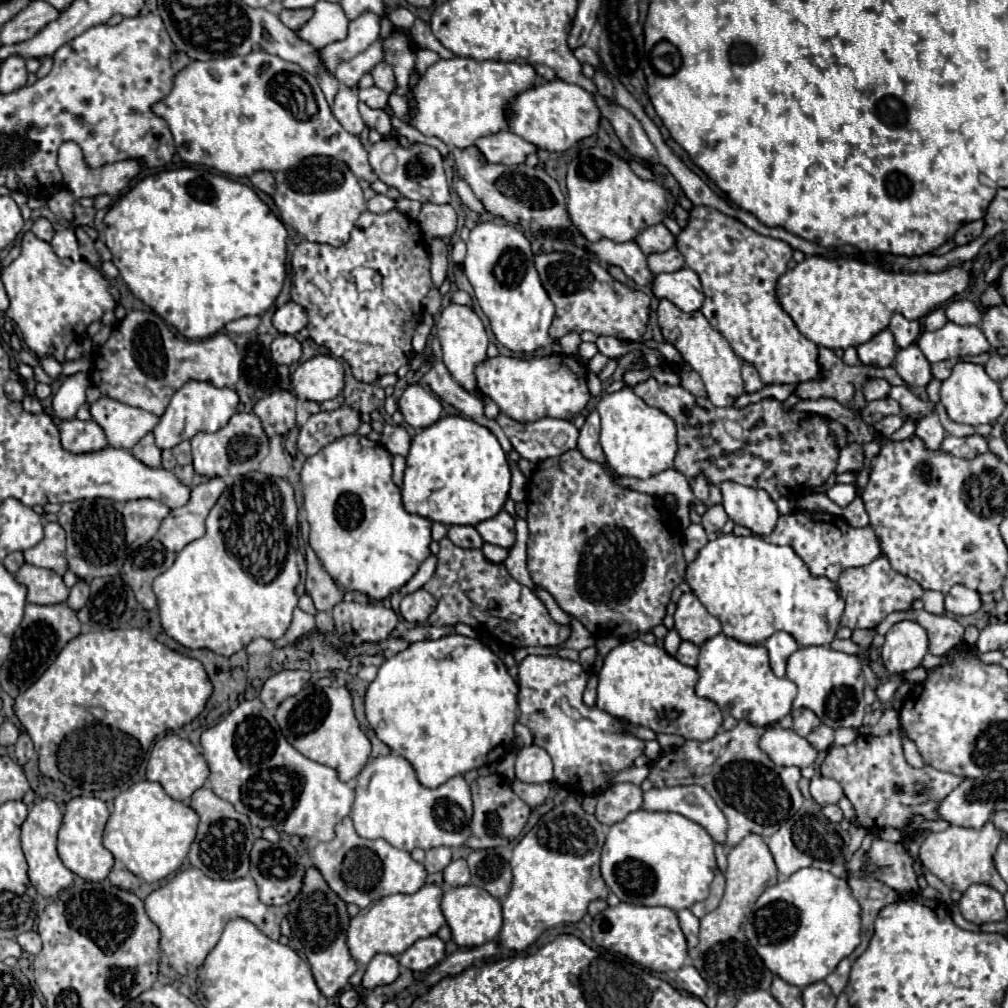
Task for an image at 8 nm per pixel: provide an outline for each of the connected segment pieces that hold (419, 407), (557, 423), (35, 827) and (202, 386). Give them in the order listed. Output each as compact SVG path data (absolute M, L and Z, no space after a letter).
M411 384L399 398L399 410L409 426L427 428L441 418L443 406L441 400L427 392L421 384Z
M507 414L497 416L497 424L503 428L513 448L521 458L541 462L553 456L561 456L577 446L579 430L569 420L541 418L535 422L515 422Z
M41 800L31 810L27 820L21 826L21 848L29 864L29 880L37 888L37 892L45 898L51 898L65 890L73 882L73 872L63 866L61 858L57 856L57 830L61 826L61 808L53 800Z
M187 382L173 394L161 422L153 430L157 446L161 450L175 448L181 440L191 440L197 432L217 432L237 412L237 404L239 396L233 388L215 388L207 382Z

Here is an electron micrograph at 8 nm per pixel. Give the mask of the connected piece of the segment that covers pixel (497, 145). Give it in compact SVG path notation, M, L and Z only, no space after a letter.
M511 130L483 136L475 142L475 146L481 150L481 154L489 162L497 162L497 164L505 164L505 166L521 164L521 162L525 162L525 158L529 154L537 152L535 144L523 140L521 136L517 136Z

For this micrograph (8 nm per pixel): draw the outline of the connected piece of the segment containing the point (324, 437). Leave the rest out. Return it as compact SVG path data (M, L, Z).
M341 406L333 412L313 414L299 428L297 450L309 458L317 454L323 446L331 444L333 440L347 436L347 434L355 434L359 424L361 424L359 412L349 406Z

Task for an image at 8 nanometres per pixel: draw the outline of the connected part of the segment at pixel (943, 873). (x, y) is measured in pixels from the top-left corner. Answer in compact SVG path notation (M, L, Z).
M993 822L985 824L983 828L959 828L959 826L949 826L943 832L929 834L919 850L919 858L923 866L935 874L939 880L945 882L951 890L963 892L971 884L989 884L997 888L1001 894L1007 892L1007 884L999 876L993 864L993 854L997 850L997 844L1001 842L1001 832L993 826Z

